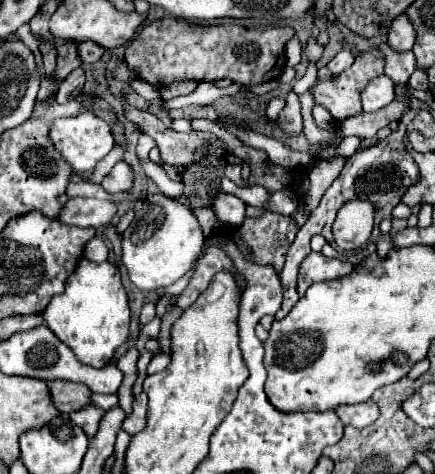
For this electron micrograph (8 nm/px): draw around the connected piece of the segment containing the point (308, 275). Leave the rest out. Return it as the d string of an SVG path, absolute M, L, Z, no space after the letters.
M311 253L305 257L305 263L299 267L299 281L297 281L297 293L303 297L307 287L321 281L331 281L337 277L343 277L353 271L353 265L341 259L327 259L321 253Z

